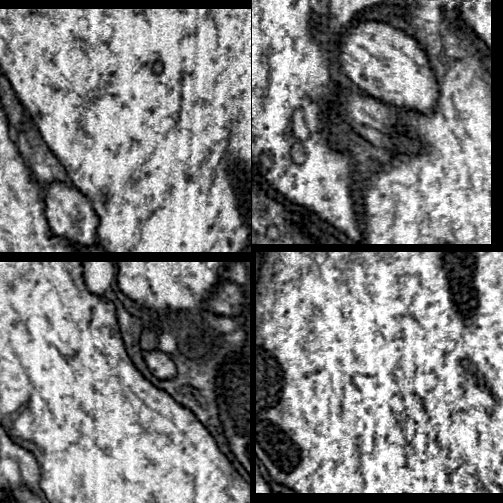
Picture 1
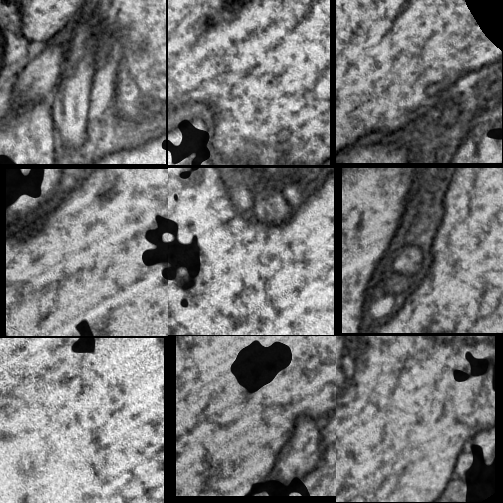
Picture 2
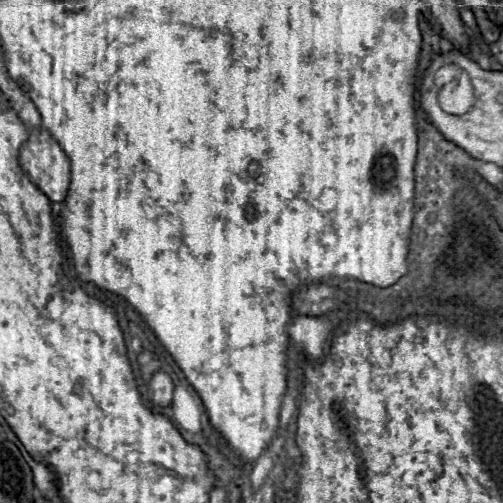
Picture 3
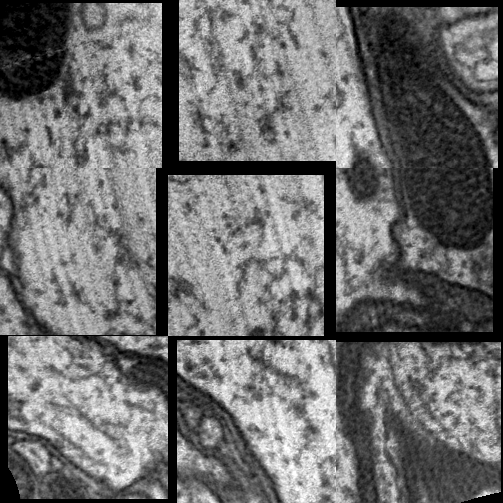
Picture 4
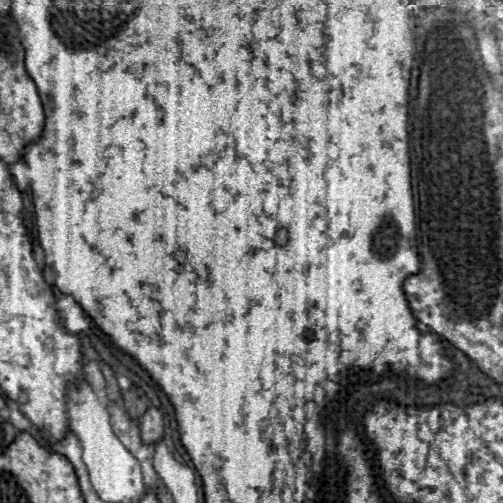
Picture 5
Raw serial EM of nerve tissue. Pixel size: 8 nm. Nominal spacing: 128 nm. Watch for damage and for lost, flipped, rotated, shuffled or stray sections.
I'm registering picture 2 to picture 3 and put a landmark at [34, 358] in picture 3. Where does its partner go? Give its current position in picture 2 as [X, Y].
[448, 379]

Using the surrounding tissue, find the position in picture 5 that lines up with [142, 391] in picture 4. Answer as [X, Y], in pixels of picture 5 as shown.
[98, 358]

